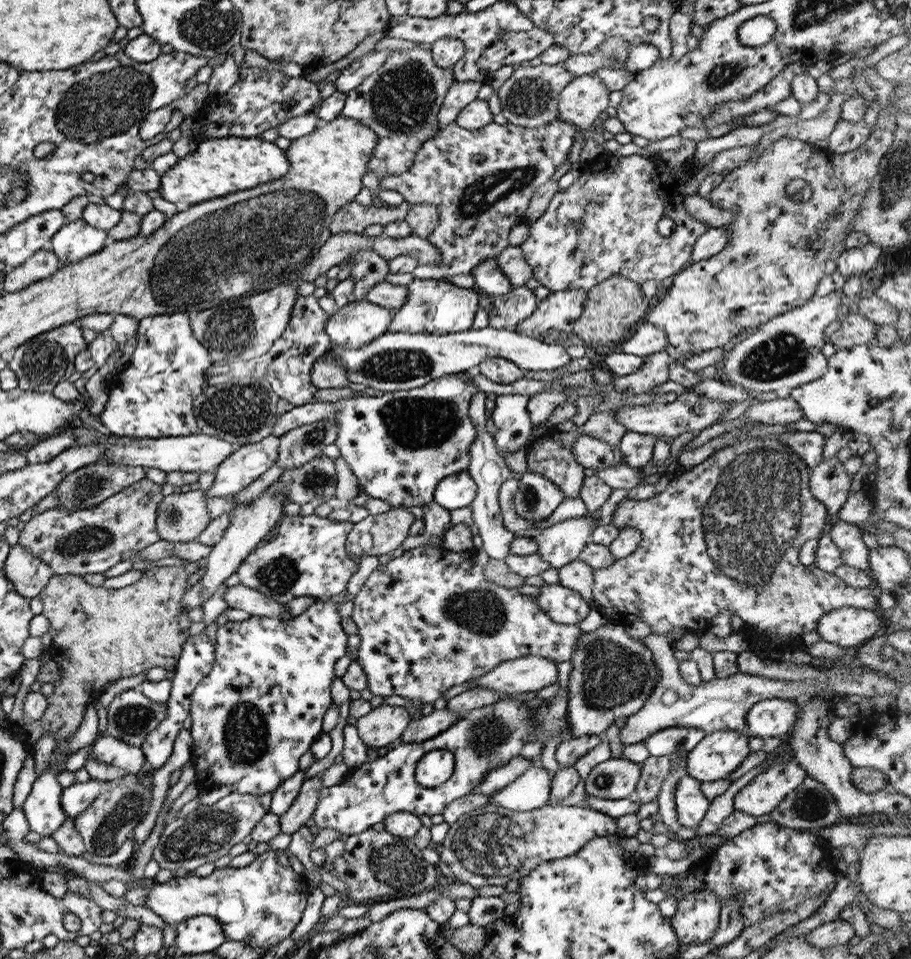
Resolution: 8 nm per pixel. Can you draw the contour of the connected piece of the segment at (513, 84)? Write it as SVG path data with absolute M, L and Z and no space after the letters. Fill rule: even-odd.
M563 63L553 64L553 66L539 64L539 66L525 66L525 68L519 67L517 70L513 70L511 76L496 90L501 116L507 122L521 128L537 128L543 124L549 124L560 116L557 110L557 99L561 89L565 88L571 80L571 74L563 68Z

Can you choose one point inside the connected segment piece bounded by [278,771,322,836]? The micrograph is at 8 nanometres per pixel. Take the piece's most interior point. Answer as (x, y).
(301, 808)

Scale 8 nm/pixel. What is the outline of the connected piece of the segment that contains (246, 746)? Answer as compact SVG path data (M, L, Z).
M315 600L309 608L301 612L299 616L287 621L279 621L275 618L250 616L242 622L227 622L223 626L217 628L215 634L214 645L214 661L210 671L197 683L194 691L190 694L189 716L191 716L191 724L189 732L191 735L191 748L189 752L189 761L193 766L195 778L197 781L209 782L217 787L224 784L231 786L231 791L261 796L272 793L278 784L285 782L291 778L294 772L298 769L298 759L302 754L309 751L309 746L315 740L315 737L322 732L321 723L323 714L332 705L331 697L329 697L329 686L335 678L333 674L333 664L341 656L345 655L345 643L347 642L347 635L344 634L340 627L341 617L337 614L337 607L340 603L333 603L333 601Z

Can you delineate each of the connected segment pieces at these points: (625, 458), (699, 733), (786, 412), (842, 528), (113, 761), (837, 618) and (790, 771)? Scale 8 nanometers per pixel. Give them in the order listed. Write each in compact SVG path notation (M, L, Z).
M626 430L617 444L622 463L634 469L647 464L651 458L656 438L652 434L639 434Z
M675 726L650 734L642 743L649 756L658 757L682 750L690 751L705 735L703 730Z
M791 398L757 401L744 410L742 414L751 423L763 424L789 424L802 418L802 412L796 402Z
M833 522L829 536L839 550L842 563L857 570L867 571L868 549L861 540L864 529L852 523Z
M111 736L95 739L88 757L115 766L115 768L125 769L126 774L135 774L145 761L140 747L129 746Z
M855 607L834 608L821 616L815 635L844 649L862 645L879 630L880 621L872 611Z
M794 760L763 770L744 784L732 798L735 811L764 820L778 804L806 777Z

